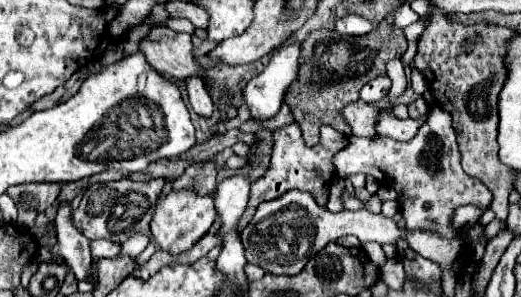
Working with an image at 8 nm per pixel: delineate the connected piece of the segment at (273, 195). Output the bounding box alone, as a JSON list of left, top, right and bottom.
[236,124,348,232]

